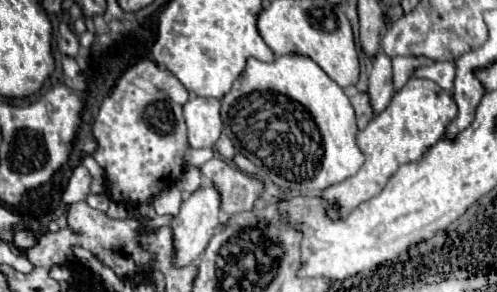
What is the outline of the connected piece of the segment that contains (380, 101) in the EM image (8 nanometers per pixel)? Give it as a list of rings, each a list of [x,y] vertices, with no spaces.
[[[378,51],[372,61],[372,71],[368,79],[368,93],[374,105],[374,113],[380,113],[390,103],[390,97],[394,95],[392,85],[392,57],[388,57],[384,51]]]

